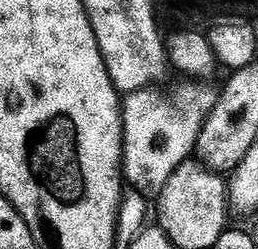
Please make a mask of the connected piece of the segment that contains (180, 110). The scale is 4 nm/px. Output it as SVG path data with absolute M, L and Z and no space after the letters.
M198 84L180 85L174 92L174 100L169 100L168 97L154 91L158 90L129 93L122 104L121 175L135 193L145 198L157 198L164 190L164 182L168 182L175 170L195 155L202 121L206 119L206 113L212 107L212 92L210 96L209 90L201 88Z

